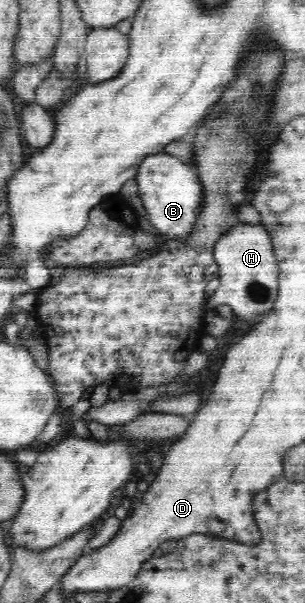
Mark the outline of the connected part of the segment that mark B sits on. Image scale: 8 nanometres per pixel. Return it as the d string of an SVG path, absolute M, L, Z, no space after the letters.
M162 151L144 157L134 178L150 224L168 239L188 237L204 203L204 190L195 166Z

